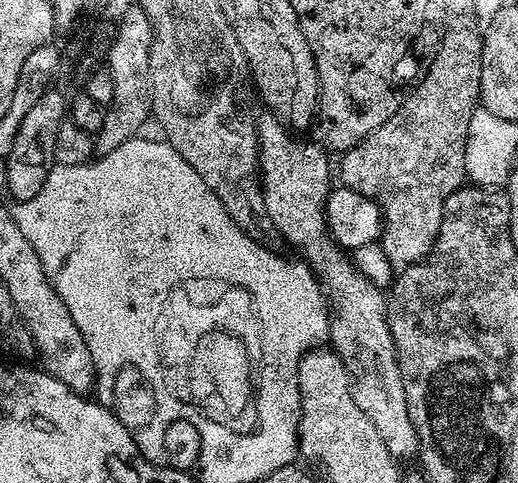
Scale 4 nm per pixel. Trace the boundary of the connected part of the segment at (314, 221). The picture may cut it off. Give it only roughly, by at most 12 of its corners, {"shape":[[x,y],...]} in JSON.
{"shape":[[255,122],[267,217],[305,254],[327,339],[393,459],[419,444],[386,292],[325,225],[330,156]]}

